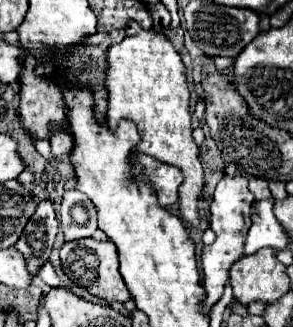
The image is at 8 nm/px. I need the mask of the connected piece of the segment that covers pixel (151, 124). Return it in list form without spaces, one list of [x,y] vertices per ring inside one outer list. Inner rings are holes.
[[[130,22],[126,26],[126,38],[120,44],[110,46],[108,62],[108,128],[116,130],[120,120],[132,120],[140,134],[140,142],[134,146],[134,152],[148,154],[182,170],[184,182],[180,186],[178,198],[180,214],[188,224],[198,226],[198,204],[202,200],[206,178],[198,160],[198,146],[192,138],[190,92],[186,86],[180,54],[164,34],[156,30],[144,30],[140,24]]]

